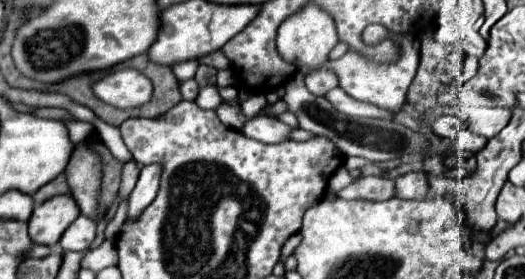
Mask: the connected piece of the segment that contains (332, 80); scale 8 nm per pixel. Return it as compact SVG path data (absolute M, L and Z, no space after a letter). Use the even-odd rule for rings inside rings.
M313 71L305 77L305 85L313 95L327 95L331 89L337 87L337 77L331 71Z

